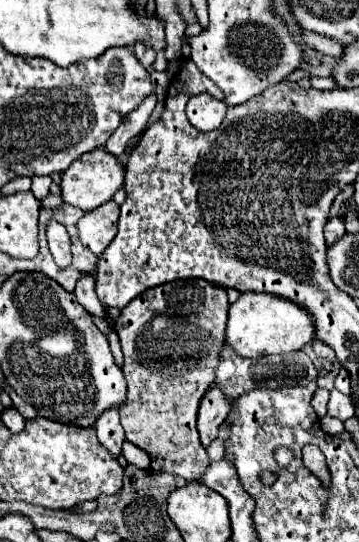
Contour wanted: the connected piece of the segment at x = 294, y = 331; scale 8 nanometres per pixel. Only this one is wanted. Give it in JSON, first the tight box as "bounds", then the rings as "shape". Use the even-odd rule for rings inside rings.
{"bounds":[227,294,313,358],"shape":[[[241,294],[235,304],[229,306],[227,320],[227,344],[239,358],[259,358],[269,354],[287,354],[301,350],[313,338],[313,322],[305,310],[297,310],[285,298],[273,298],[269,294]]]}

